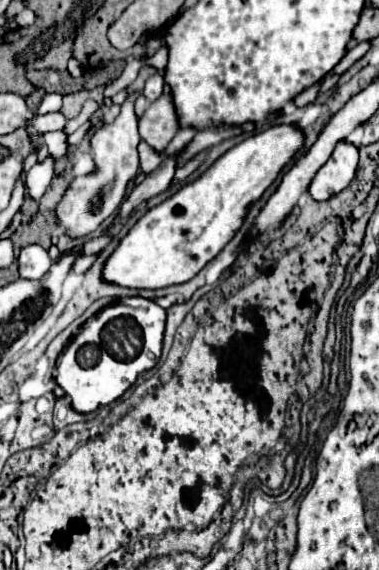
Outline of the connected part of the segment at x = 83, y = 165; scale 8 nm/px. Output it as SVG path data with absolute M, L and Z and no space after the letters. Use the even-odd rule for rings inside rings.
M78 152L76 158L74 158L74 174L80 176L80 174L92 174L92 172L94 172L94 158L92 158L92 154Z

